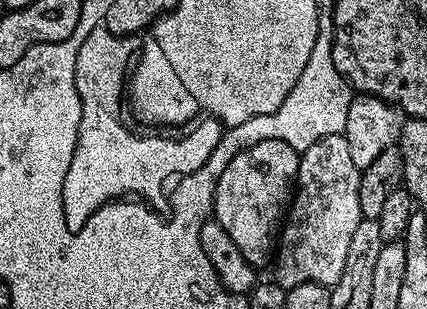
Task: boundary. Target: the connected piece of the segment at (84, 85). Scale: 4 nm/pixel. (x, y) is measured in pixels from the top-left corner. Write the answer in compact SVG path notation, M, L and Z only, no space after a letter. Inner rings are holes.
M101 24L90 32L90 36L86 36L86 44L82 44L78 52L76 91L80 97L80 116L84 123L81 126L80 147L74 151L75 165L68 177L64 196L65 202L68 202L68 222L72 222L72 226L76 226L88 210L96 211L113 200L123 199L120 198L123 194L136 194L140 178L148 182L144 190L154 190L159 195L166 186L160 174L168 174L171 179L177 180L188 173L197 172L202 164L206 164L222 133L221 123L213 117L204 118L176 142L136 142L132 134L124 134L124 130L116 126L116 96L112 102L112 88L120 94L124 78L128 78L128 70L132 70L132 57L140 53L142 42L136 36L120 37L118 46L120 52L112 52L112 34L107 25ZM140 166L148 166L152 174L140 174Z

